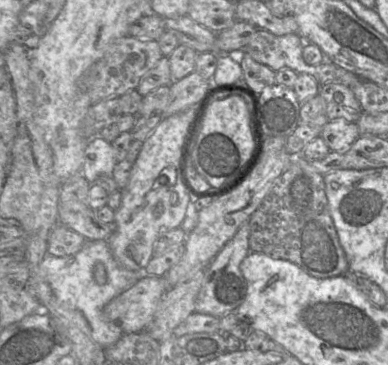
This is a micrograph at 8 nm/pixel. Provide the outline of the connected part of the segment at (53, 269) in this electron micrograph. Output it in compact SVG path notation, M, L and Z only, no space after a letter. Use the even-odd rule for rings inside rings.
M87 240L79 252L70 256L46 255L39 266L39 271L62 305L78 310L84 315L91 327L95 342L107 348L121 338L123 335L121 328L105 318L103 309L115 297L131 288L140 279L142 272L120 266L114 259L107 240ZM98 262L103 263L106 269L107 280L102 285L97 284L93 277L93 268Z

